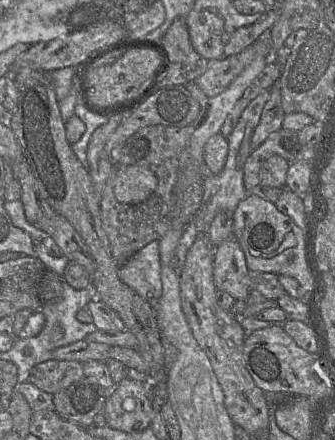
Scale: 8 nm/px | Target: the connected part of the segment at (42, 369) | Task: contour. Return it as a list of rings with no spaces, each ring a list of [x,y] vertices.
[[[47,360],[35,365],[28,381],[40,390],[54,395],[84,377],[84,369],[78,361]]]

